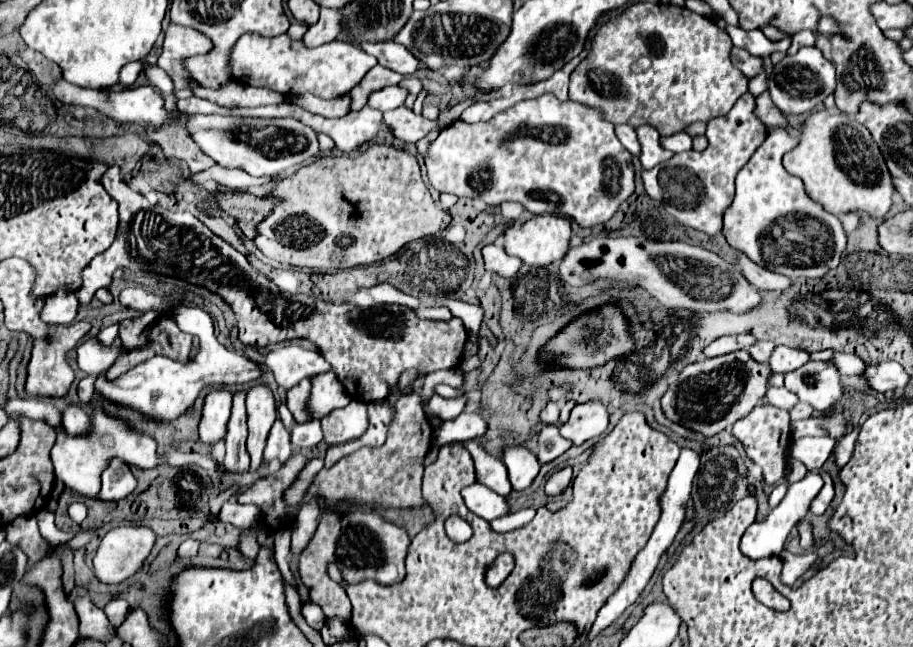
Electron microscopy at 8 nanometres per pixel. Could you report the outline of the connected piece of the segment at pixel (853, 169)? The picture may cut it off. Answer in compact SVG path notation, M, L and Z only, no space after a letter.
M813 112L801 126L799 144L783 156L783 166L789 174L803 180L809 198L835 216L855 210L885 216L891 206L891 176L877 144L857 120L843 112Z

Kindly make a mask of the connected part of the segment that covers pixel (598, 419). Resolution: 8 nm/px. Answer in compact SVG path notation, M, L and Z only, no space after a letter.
M601 402L577 404L565 424L561 424L559 432L565 440L571 440L573 446L581 446L583 442L597 438L605 432L609 424L609 412Z

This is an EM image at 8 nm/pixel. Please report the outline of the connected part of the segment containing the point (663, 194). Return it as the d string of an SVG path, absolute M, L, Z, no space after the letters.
M745 92L725 116L707 122L709 146L703 152L689 150L683 154L675 154L671 160L657 164L651 170L641 170L641 180L647 196L657 200L659 190L659 202L677 222L701 230L709 236L719 234L721 216L725 208L729 208L729 204L733 202L735 176L747 164L759 144L763 144L767 134L767 128L759 122L753 110L755 96Z

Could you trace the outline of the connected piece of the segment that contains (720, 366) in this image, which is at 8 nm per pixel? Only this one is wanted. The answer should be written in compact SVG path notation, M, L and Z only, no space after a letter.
M745 350L705 358L703 362L689 364L679 372L675 384L669 386L661 398L661 410L667 420L709 438L747 416L753 406L761 402L769 374L769 368L757 364Z

